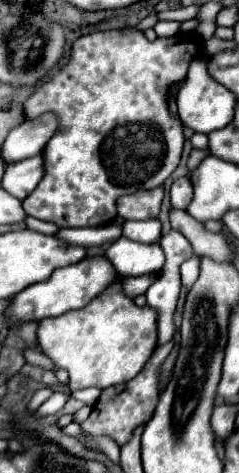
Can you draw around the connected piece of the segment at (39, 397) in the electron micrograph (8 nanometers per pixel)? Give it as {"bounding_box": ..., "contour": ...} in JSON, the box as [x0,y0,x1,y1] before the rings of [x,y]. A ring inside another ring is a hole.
{"bounding_box":[28,387,53,412],"contour":[[[47,387],[35,392],[31,401],[28,404],[28,410],[33,412],[36,411],[39,406],[41,406],[41,404],[43,404],[43,402],[45,402],[45,400],[47,400],[51,396],[51,394],[53,394],[53,392],[51,392],[51,388]]]}

